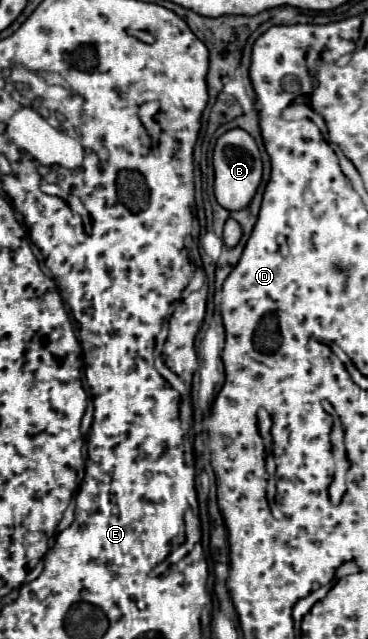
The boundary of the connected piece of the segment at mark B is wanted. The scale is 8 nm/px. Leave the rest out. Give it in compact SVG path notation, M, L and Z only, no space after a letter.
M232 128L232 130L224 132L216 140L212 164L214 164L214 174L216 174L214 194L216 194L218 204L230 212L246 208L262 180L262 160L260 160L260 150L258 150L254 138L242 128Z

